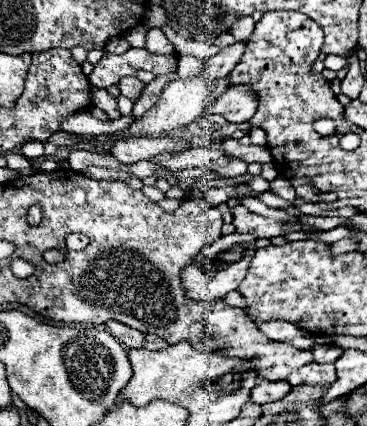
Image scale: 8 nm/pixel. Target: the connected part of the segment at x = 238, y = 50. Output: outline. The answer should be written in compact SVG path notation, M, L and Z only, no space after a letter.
M236 40L232 46L222 48L216 56L212 56L210 60L206 60L202 74L206 76L208 82L216 80L216 78L224 78L232 72L232 68L240 62L240 56L244 54L246 42L244 40Z

